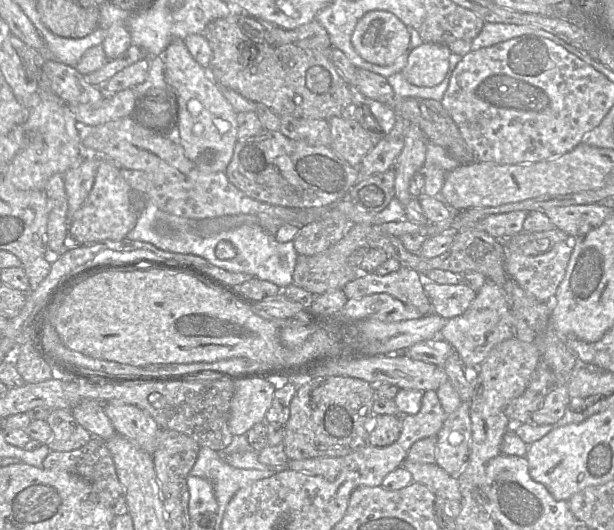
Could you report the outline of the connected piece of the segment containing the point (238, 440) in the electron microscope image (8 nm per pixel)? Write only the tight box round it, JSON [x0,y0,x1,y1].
[217,434,286,473]

